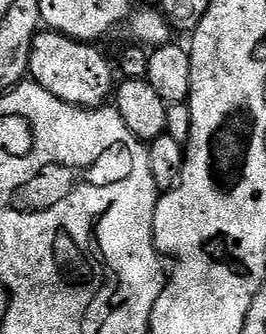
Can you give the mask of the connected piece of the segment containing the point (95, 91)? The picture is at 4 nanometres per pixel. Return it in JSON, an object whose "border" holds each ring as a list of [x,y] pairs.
{"border":[[[42,30],[38,32],[35,42],[31,46],[31,62],[29,63],[28,79],[34,84],[43,86],[43,90],[47,90],[47,94],[55,94],[55,98],[59,98],[63,102],[73,104],[77,108],[99,108],[106,103],[105,100],[114,95],[115,92],[115,68],[103,53],[100,47],[94,46],[89,42],[72,40],[69,36],[65,36],[62,32],[52,30]]]}

